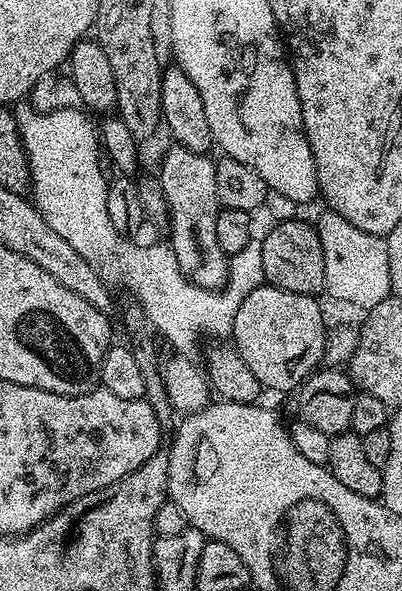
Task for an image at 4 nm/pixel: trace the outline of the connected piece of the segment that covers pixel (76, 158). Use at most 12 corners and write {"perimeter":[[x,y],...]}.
{"perimeter":[[79,107],[19,113],[30,196],[119,286],[97,129]]}

